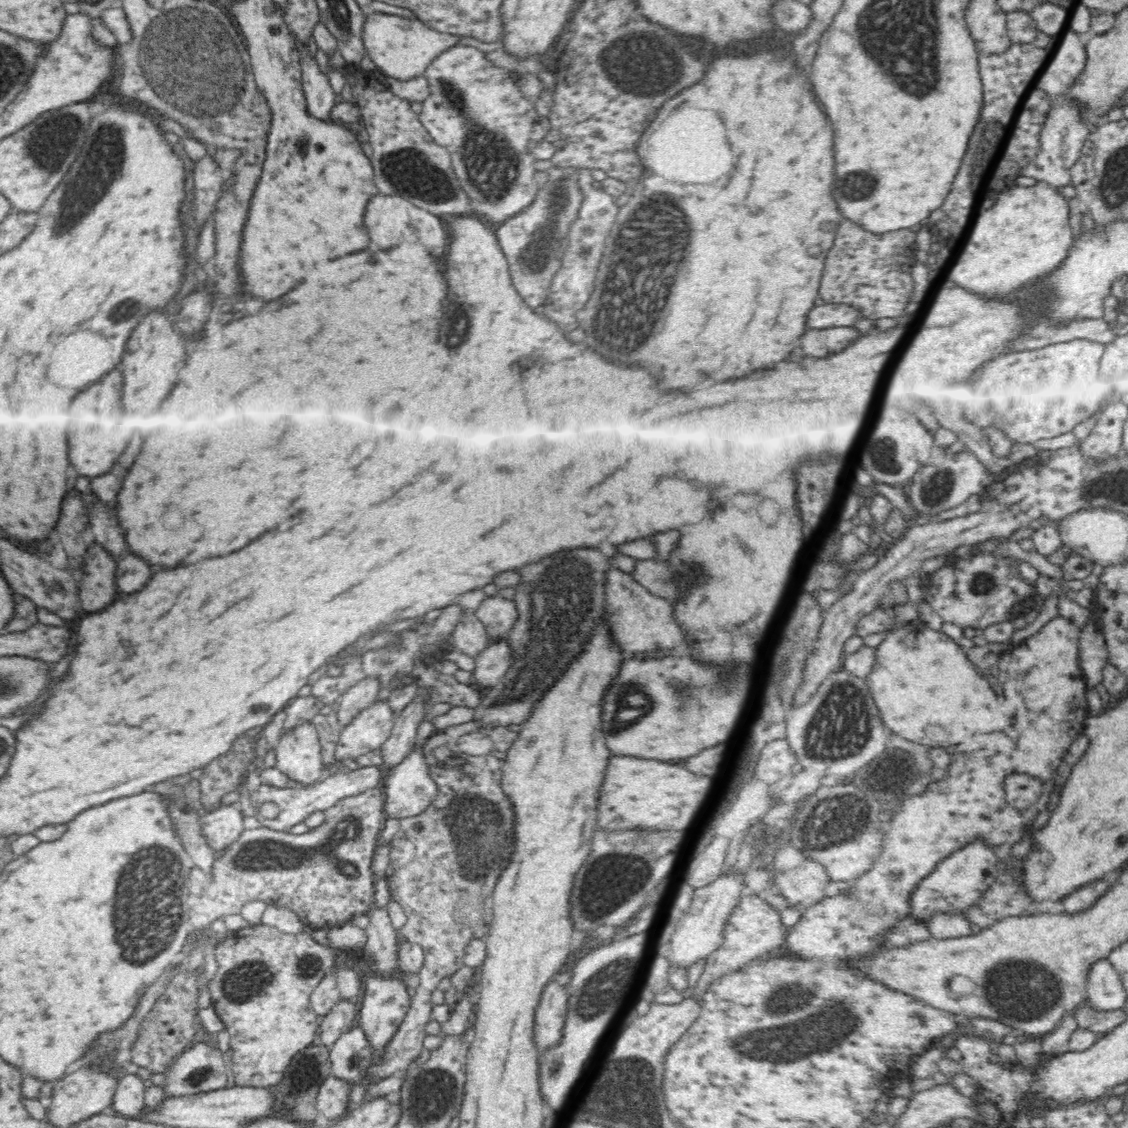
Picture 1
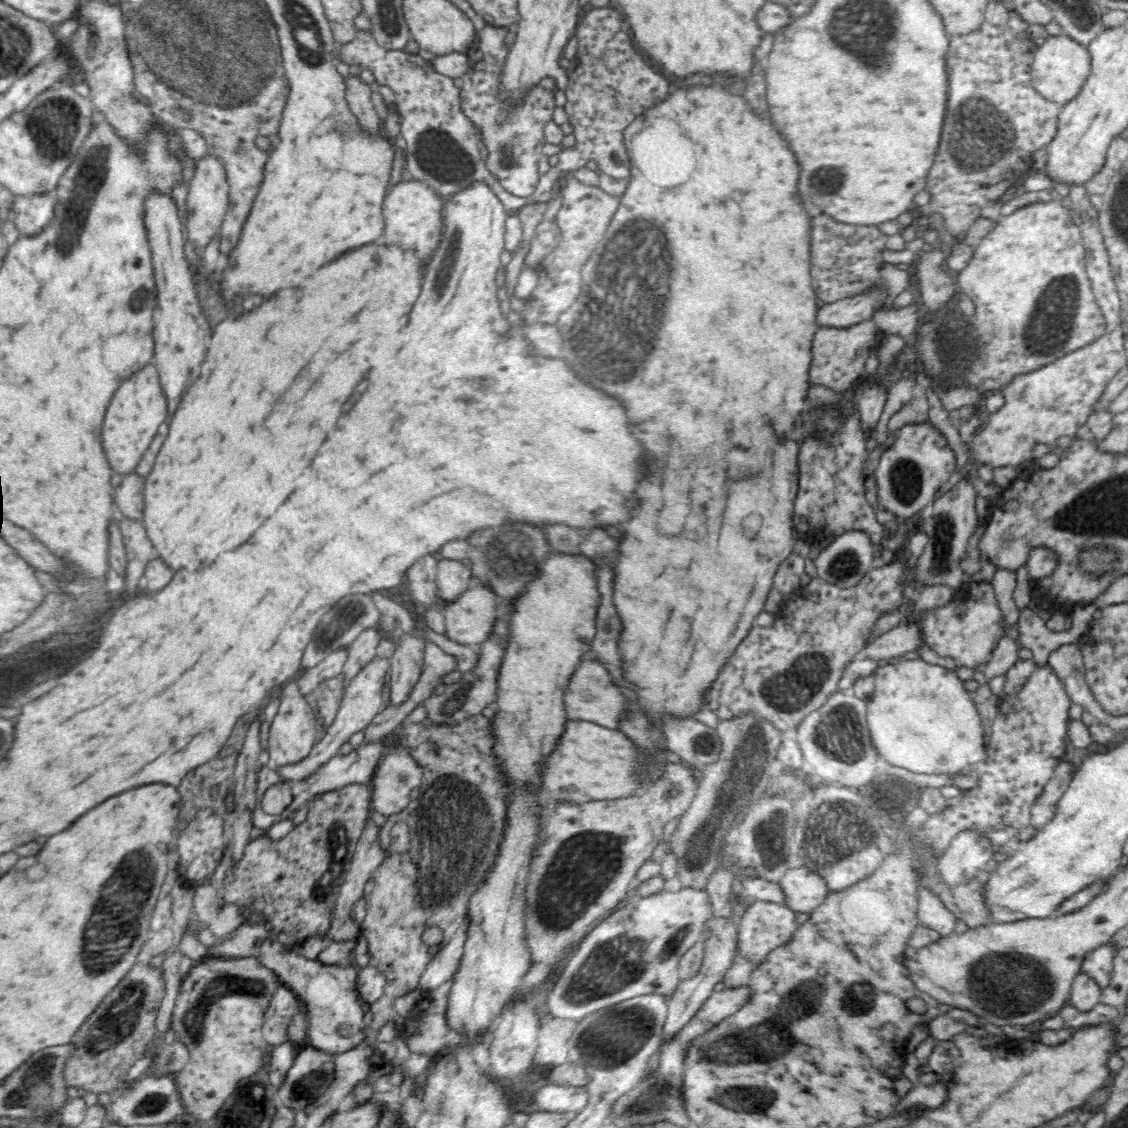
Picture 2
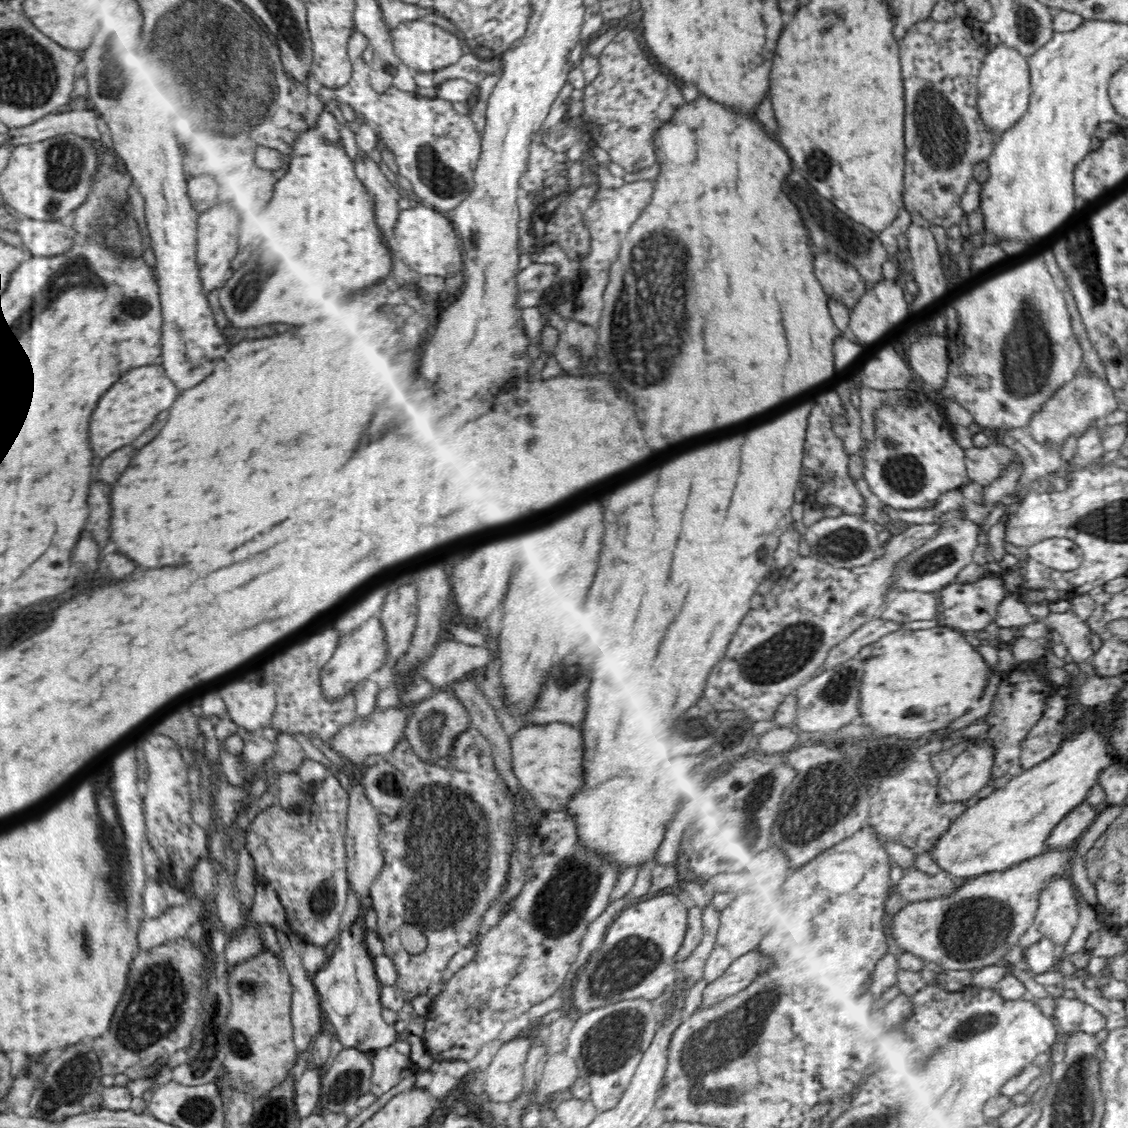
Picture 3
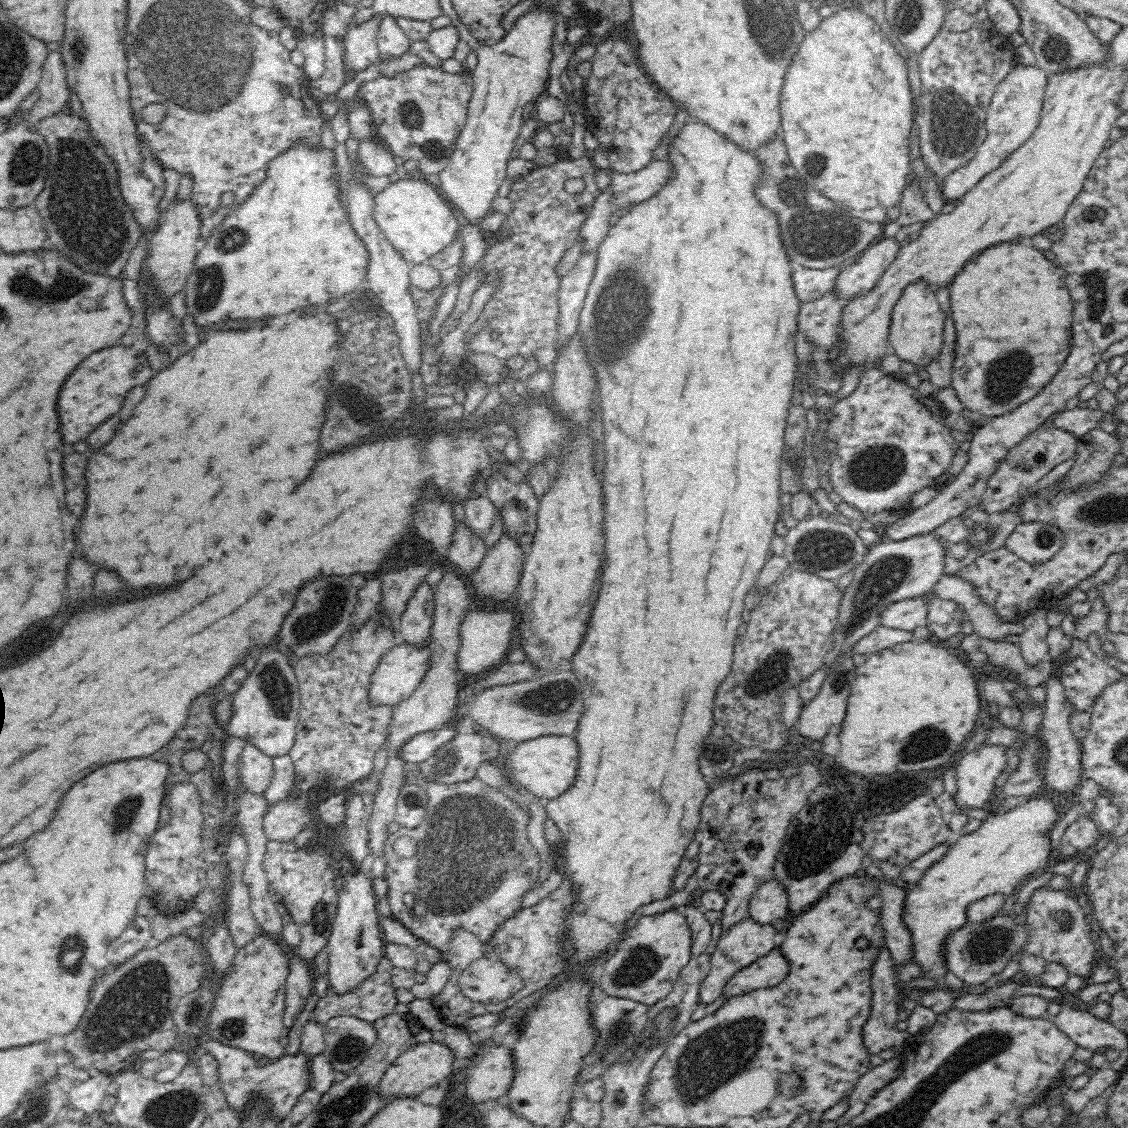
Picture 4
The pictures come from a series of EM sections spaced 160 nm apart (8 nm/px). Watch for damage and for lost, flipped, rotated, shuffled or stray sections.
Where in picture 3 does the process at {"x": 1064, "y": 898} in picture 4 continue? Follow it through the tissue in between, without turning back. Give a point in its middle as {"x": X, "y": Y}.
{"x": 1058, "y": 917}

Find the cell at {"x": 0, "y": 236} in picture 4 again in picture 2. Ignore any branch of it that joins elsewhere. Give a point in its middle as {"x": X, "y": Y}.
{"x": 29, "y": 215}

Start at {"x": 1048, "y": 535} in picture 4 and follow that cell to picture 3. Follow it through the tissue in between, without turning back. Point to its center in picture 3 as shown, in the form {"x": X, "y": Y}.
{"x": 1059, "y": 554}

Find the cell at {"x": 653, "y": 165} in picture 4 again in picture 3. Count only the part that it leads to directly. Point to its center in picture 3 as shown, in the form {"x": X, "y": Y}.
{"x": 612, "y": 213}

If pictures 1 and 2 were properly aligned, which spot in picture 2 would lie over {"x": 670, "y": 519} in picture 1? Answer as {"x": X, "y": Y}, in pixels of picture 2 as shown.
{"x": 648, "y": 526}

